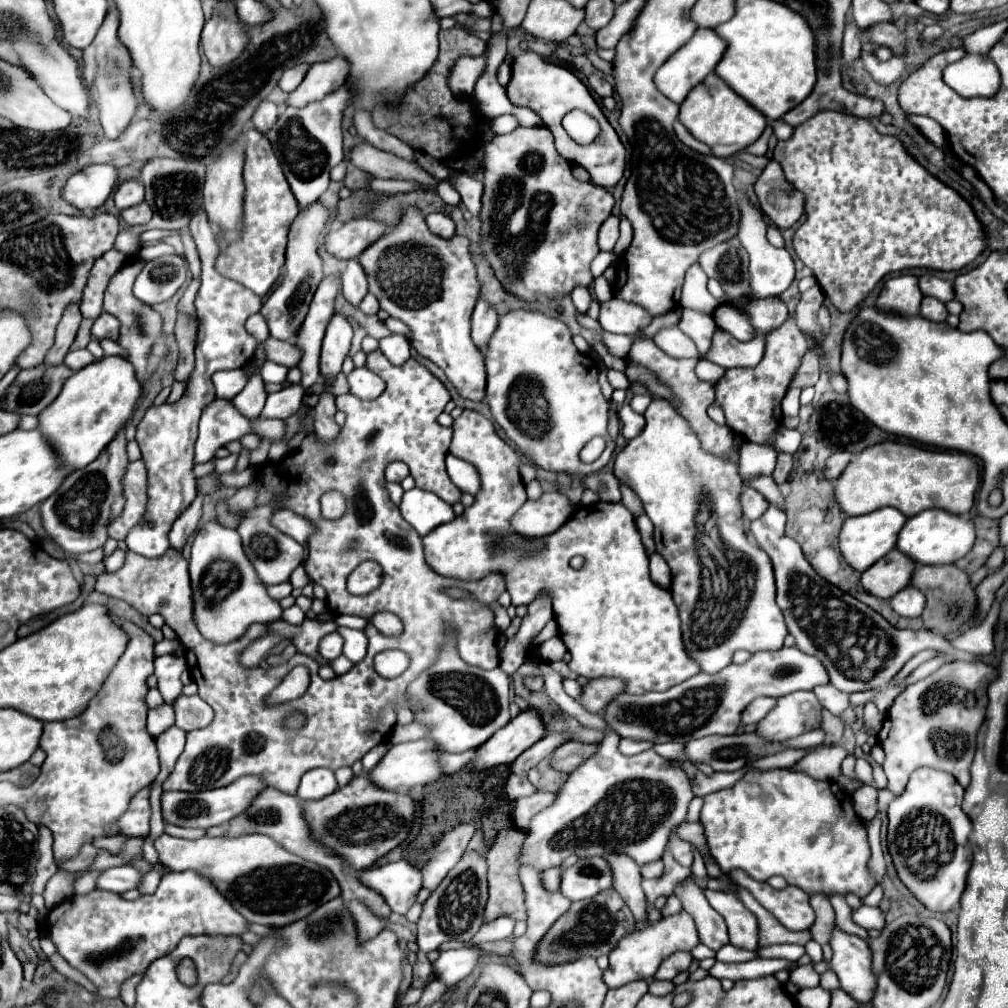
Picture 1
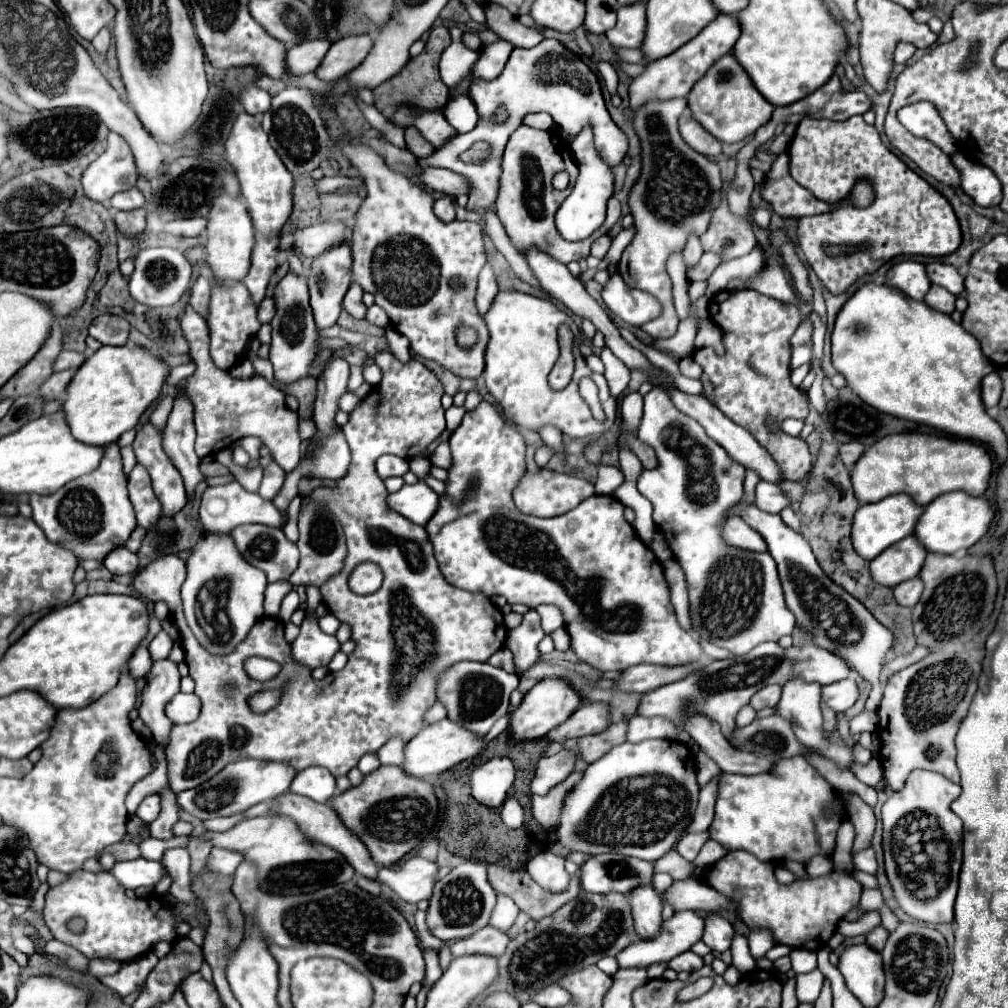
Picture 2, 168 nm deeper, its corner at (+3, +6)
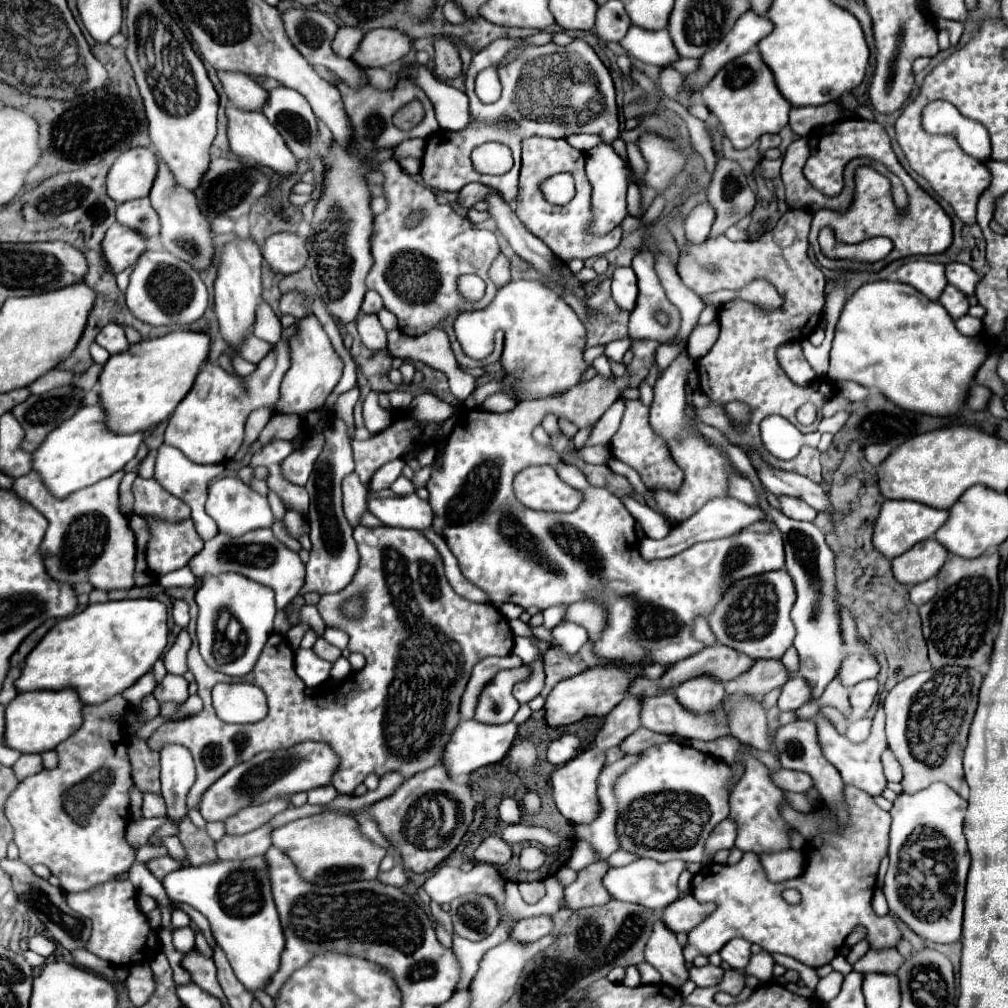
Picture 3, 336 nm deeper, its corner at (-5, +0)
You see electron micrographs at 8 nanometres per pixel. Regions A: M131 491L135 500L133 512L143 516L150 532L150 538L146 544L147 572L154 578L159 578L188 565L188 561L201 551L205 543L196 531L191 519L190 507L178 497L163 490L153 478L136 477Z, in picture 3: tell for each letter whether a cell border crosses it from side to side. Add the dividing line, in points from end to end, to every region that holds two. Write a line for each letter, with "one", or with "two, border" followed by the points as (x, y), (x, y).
A: two, border (143, 516), (148, 514), (171, 521), (182, 520), (186, 517), (190, 518)

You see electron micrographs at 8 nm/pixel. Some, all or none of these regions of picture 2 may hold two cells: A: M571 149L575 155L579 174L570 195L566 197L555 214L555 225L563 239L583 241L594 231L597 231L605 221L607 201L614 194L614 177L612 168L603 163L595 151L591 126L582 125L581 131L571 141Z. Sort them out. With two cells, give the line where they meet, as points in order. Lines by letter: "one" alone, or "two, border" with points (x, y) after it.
A: one

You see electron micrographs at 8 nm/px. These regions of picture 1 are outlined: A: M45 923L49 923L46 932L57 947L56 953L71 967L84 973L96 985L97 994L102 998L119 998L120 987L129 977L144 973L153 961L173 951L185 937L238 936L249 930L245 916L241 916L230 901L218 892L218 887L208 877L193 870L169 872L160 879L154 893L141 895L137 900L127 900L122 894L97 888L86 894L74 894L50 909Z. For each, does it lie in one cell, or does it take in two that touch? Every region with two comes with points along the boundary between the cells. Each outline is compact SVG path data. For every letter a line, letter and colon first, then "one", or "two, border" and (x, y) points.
A: one

